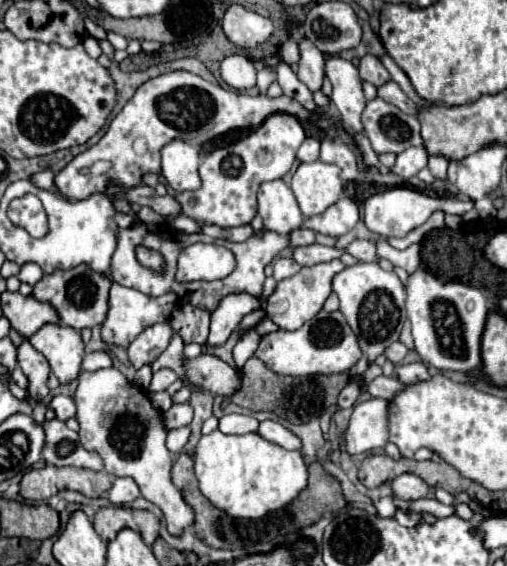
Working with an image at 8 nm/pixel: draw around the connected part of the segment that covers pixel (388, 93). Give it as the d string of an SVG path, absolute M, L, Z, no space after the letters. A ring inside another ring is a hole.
M387 82L387 84L383 84L381 88L379 88L379 92L377 92L377 96L379 98L383 98L383 100L387 100L387 102L391 102L391 104L395 104L397 108L401 108L403 112L407 112L407 114L413 114L413 116L417 116L419 114L419 110L417 110L417 106L401 92L401 88L399 88L399 84L397 82Z

